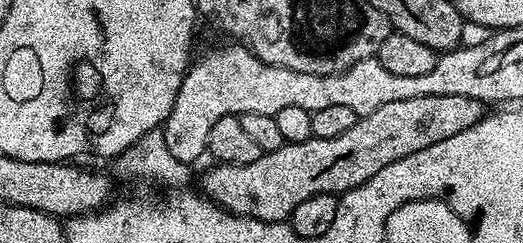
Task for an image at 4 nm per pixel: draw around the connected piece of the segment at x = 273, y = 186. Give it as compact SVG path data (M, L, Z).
M426 94L418 98L402 98L402 102L386 102L386 106L378 106L370 114L359 117L346 134L339 138L318 138L313 136L306 142L283 144L278 150L266 152L249 164L217 163L204 176L203 195L219 204L225 212L236 216L252 216L255 220L287 221L291 217L294 206L298 202L306 202L306 198L314 198L314 194L343 194L352 188L362 186L378 170L390 166L390 162L398 162L398 158L406 158L406 154L418 154L418 150L426 150L426 146L434 146L434 142L446 142L446 138L454 138L454 134L462 134L462 130L470 130L486 115L486 104L483 100L466 98L460 94Z

